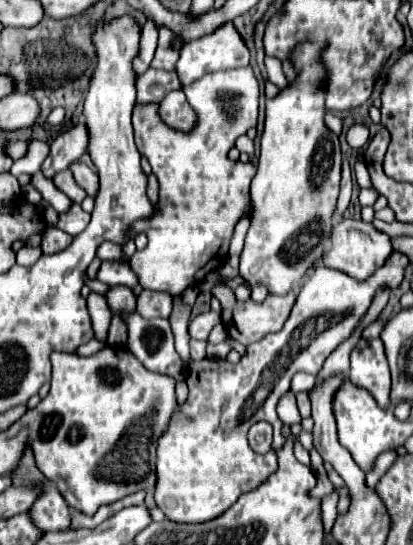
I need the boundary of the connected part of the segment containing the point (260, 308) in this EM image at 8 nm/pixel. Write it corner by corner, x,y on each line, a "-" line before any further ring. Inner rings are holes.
218,282
216,286
212,286
212,296
216,296
222,304
222,324
226,328
226,334
244,346
262,340
269,333
278,332
284,326
292,306
294,306
294,300
296,300
294,292
288,292
286,296
269,294
264,302
254,302
254,300
238,302
234,296
234,290
224,282

